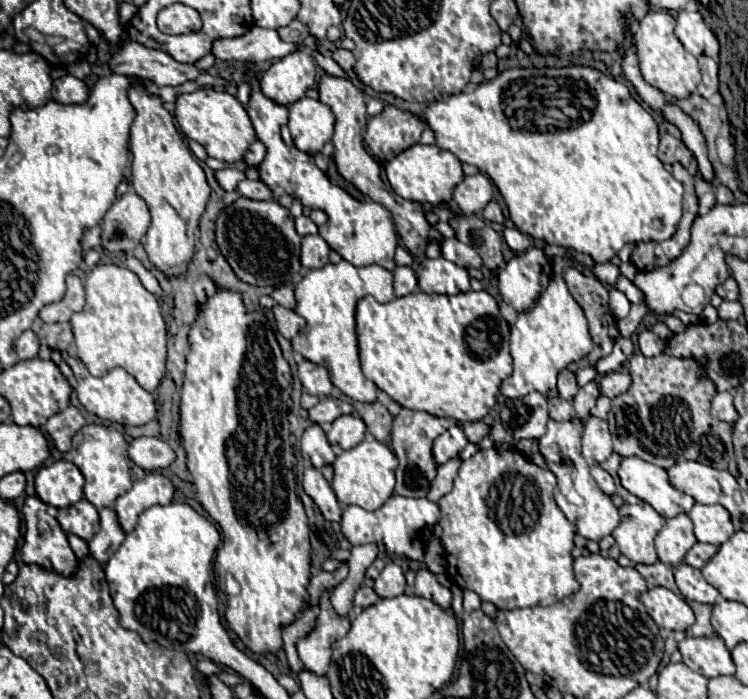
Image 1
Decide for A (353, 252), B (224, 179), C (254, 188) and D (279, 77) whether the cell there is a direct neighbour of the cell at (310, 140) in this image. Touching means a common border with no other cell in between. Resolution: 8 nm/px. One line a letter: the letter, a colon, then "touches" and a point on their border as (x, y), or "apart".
A: touches (302, 151)
B: apart
C: apart
D: touches (296, 100)

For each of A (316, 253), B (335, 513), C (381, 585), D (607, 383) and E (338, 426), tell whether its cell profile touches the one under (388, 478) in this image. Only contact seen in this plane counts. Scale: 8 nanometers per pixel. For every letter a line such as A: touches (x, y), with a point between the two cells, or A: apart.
A: apart
B: touches (336, 495)
C: apart
D: apart
E: touches (355, 445)

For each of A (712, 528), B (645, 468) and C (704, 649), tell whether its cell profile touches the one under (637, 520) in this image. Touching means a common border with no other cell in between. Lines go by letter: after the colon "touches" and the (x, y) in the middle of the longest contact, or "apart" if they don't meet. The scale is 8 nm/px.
A: apart
B: touches (654, 508)
C: apart

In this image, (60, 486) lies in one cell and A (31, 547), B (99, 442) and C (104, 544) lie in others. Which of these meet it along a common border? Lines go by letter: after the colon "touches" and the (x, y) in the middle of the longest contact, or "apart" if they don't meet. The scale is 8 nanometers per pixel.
A: touches (42, 500)
B: touches (80, 473)
C: apart

